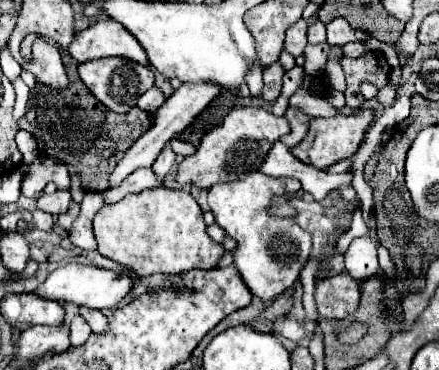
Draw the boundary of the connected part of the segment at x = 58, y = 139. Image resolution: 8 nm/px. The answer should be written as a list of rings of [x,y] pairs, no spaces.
[[[61,50],[65,58],[65,68],[69,76],[69,86],[63,90],[49,88],[41,82],[31,90],[31,100],[27,114],[19,120],[21,130],[29,130],[37,140],[39,156],[55,158],[63,162],[69,174],[81,176],[81,186],[89,192],[103,192],[109,188],[111,168],[123,158],[127,148],[151,128],[147,112],[137,106],[129,114],[117,114],[107,110],[81,82],[77,76],[77,62],[69,56],[67,50]]]

